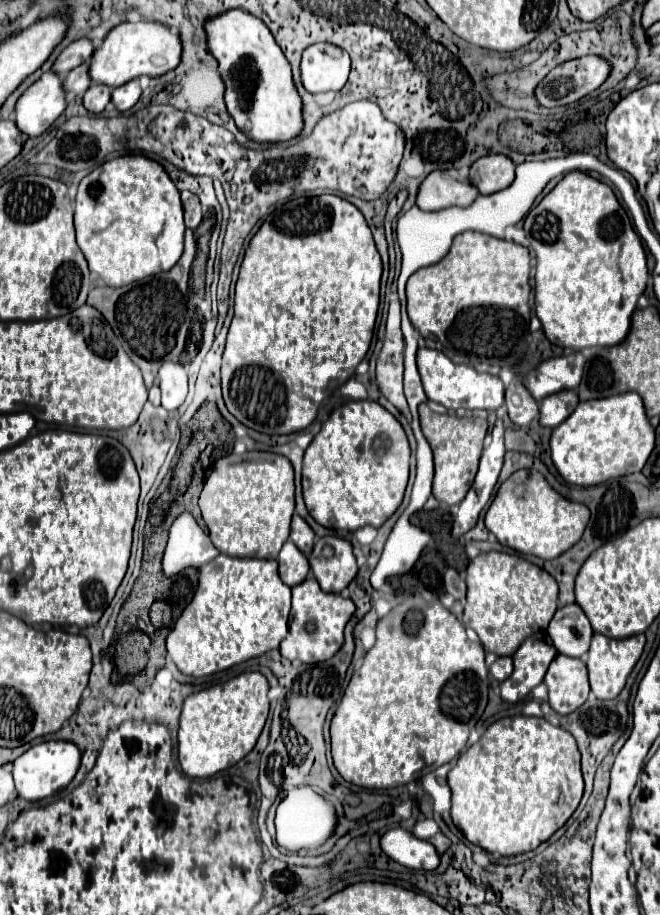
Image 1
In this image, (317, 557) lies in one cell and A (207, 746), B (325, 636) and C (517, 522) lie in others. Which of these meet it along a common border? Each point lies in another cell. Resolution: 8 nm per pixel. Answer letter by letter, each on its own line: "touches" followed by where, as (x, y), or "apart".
A: apart
B: touches (320, 586)
C: apart

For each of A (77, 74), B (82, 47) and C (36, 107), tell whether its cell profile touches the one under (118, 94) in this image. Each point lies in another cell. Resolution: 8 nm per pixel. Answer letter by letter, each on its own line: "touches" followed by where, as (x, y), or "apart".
A: apart
B: apart
C: apart

